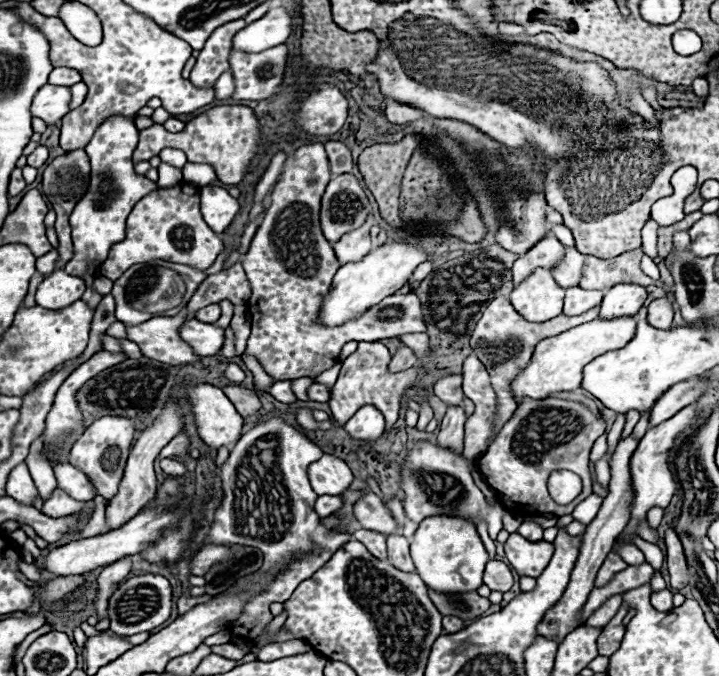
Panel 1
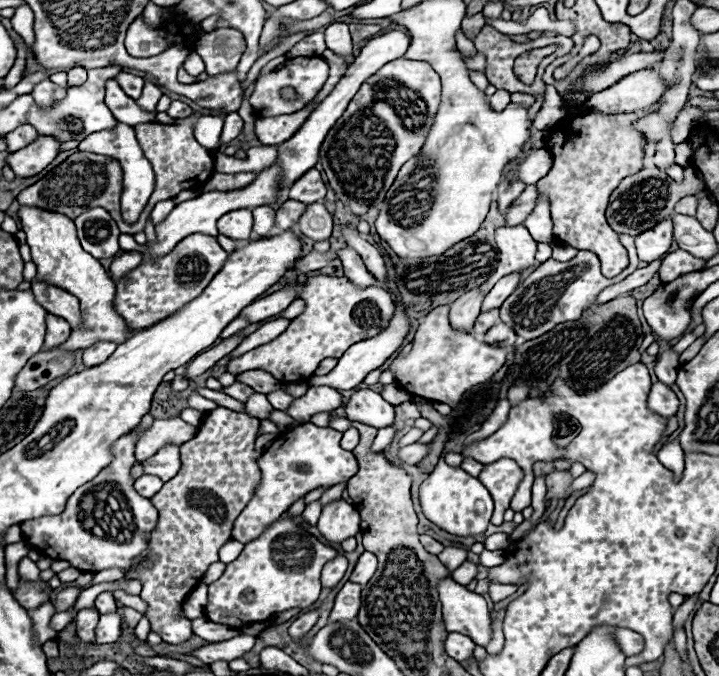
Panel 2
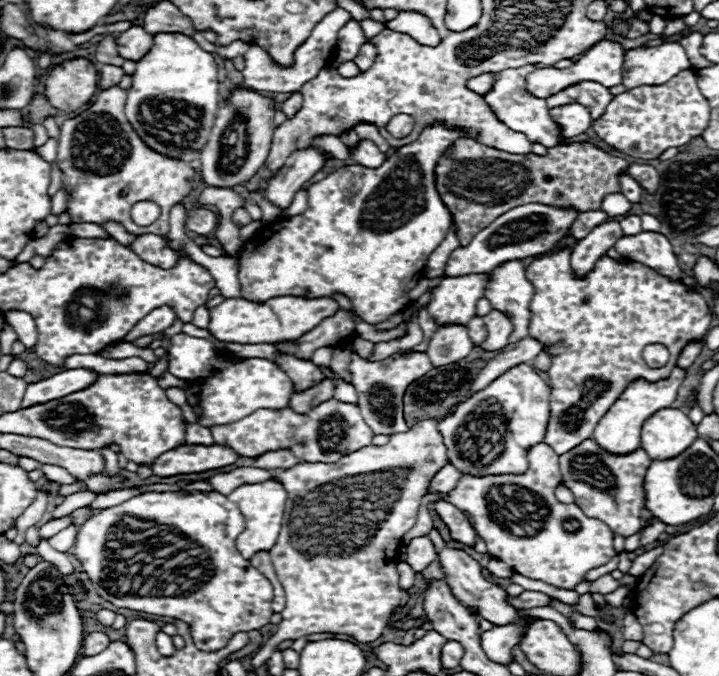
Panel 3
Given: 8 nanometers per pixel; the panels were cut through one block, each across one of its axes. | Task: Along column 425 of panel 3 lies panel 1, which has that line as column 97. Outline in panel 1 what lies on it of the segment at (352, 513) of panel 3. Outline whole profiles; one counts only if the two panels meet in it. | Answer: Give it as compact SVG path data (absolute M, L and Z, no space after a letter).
M110 416L98 418L98 422L88 426L86 432L72 446L70 464L82 470L94 486L94 494L102 496L108 502L110 498L114 498L114 494L118 494L118 486L124 476L124 466L126 466L132 442L134 442L134 420L110 418Z

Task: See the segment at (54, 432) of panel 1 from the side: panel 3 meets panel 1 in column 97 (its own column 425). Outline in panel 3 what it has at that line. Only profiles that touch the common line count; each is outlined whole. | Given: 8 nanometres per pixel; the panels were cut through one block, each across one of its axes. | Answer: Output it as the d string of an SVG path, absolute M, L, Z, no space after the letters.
M358 354L350 356L350 378L352 378L352 386L358 392L360 398L360 408L368 410L362 412L366 424L374 430L374 434L400 434L410 430L410 426L404 420L404 394L406 388L422 378L426 372L432 370L432 362L426 354L412 354L412 356L392 356L388 360L382 362L368 362L362 360Z

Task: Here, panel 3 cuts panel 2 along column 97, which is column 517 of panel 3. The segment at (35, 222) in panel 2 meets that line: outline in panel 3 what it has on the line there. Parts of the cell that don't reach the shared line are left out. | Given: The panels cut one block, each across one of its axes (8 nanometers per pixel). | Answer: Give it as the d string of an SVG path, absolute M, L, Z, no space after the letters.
M508 260L488 272L488 284L484 298L490 300L494 310L506 312L514 330L510 344L516 344L528 336L530 326L530 300L534 296L534 286L526 278L526 264L520 260Z

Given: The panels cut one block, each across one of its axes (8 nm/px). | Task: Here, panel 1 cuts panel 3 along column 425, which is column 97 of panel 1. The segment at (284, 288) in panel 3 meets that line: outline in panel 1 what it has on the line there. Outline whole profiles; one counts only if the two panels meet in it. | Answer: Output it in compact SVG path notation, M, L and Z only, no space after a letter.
M114 116L108 118L94 134L90 144L84 148L90 158L90 184L82 200L78 200L74 214L70 216L72 224L72 240L74 240L74 256L66 264L66 272L84 278L90 264L100 266L114 244L124 240L126 234L126 218L138 198L142 198L156 184L152 180L144 180L134 172L132 152L138 144L138 128L134 126L134 118Z

